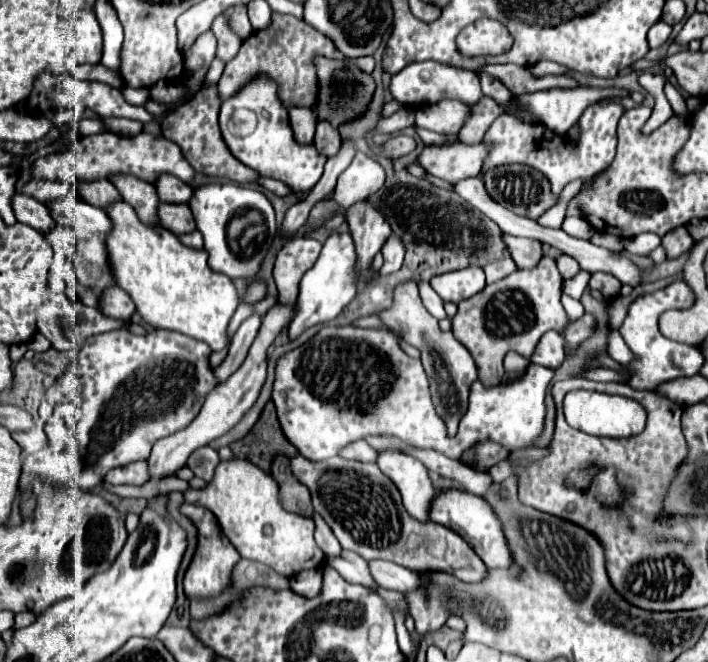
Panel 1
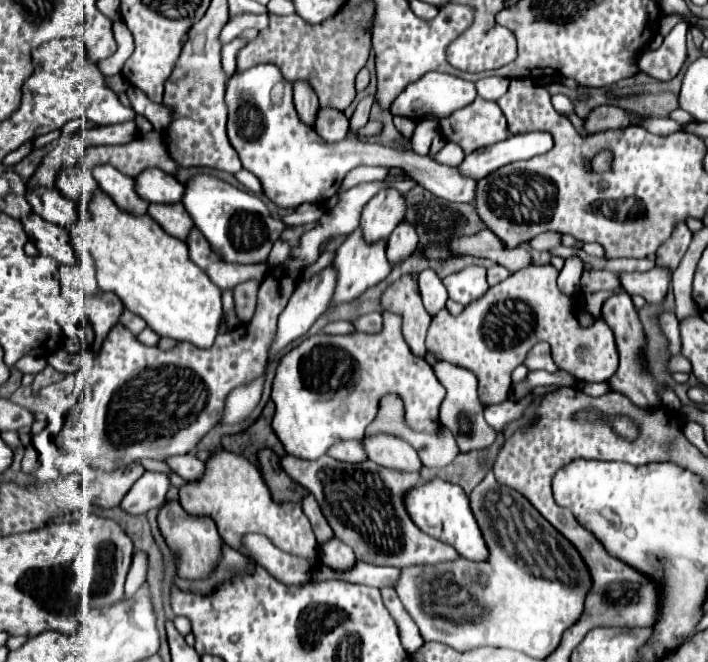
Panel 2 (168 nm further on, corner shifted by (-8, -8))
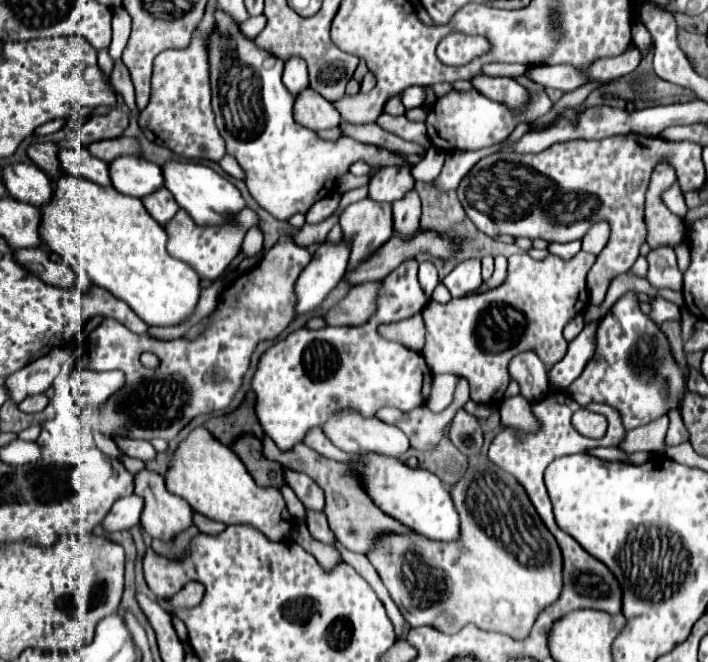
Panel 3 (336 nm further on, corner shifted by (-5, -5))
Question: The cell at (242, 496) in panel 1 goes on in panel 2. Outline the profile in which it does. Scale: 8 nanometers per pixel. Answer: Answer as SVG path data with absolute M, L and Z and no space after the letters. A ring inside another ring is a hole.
M220 447L214 449L206 461L206 477L202 477L202 481L194 481L194 485L190 483L182 485L180 501L190 515L212 517L222 541L226 541L234 549L240 547L240 537L252 531L270 537L270 541L278 549L304 557L314 567L318 565L318 541L300 503L298 505L290 505L290 501L286 501L286 505L274 503L260 475L260 469L242 455L224 451Z

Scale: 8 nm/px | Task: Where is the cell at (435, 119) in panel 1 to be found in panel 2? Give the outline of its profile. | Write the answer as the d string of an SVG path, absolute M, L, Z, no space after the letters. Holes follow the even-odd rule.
M438 121L418 123L412 135L412 151L418 155L428 155L434 135L438 135Z

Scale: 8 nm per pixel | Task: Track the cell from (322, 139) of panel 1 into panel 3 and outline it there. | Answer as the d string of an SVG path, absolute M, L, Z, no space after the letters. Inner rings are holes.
M311 88L303 90L303 98L295 100L293 112L295 120L313 132L329 130L341 124L341 114L337 112L337 108L321 94L315 94Z

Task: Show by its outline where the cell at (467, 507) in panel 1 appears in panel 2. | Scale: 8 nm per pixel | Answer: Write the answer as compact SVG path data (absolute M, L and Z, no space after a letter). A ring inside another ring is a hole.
M436 477L424 485L416 485L414 489L406 491L404 501L406 501L406 511L410 513L410 519L426 535L430 535L446 545L452 545L462 557L466 557L470 561L486 561L488 559L486 543L484 543L482 533L472 515L468 495L462 491L462 487Z

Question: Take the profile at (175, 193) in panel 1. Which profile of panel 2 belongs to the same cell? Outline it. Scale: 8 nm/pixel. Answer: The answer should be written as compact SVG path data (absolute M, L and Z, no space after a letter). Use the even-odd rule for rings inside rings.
M150 167L144 169L134 183L138 185L138 197L146 197L150 203L176 203L182 199L184 185L170 177L170 173L162 173L162 169Z

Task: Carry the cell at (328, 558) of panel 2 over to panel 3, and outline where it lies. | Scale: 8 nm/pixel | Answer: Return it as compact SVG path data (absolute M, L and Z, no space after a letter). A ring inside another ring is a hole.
M307 510L307 528L311 532L311 536L323 544L329 544L333 546L337 540L335 540L335 534L331 532L329 524L327 524L327 518L325 514L315 514L315 512L309 512Z

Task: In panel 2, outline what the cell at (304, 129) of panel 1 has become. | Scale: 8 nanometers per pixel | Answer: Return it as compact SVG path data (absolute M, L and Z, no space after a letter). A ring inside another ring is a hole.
M306 81L294 83L294 105L296 105L298 117L306 125L314 125L320 105L318 105L318 97L314 97L314 89L310 89L310 85L306 85Z

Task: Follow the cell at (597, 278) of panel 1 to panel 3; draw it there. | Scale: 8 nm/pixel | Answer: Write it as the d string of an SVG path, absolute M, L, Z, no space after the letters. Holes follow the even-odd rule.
M621 296L599 322L597 350L583 374L569 386L569 394L581 404L603 402L615 406L623 418L623 426L633 430L669 412L679 404L683 392L683 372L675 364L665 334L639 310L635 296ZM647 338L649 342L639 342Z

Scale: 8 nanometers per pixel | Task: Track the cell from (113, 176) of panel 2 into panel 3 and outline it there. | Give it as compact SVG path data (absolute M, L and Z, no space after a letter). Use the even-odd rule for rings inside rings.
M87 148L59 150L59 160L61 160L63 172L67 172L71 176L83 176L101 186L111 186L107 162L103 162L103 160L99 162L99 158L91 156L87 152Z

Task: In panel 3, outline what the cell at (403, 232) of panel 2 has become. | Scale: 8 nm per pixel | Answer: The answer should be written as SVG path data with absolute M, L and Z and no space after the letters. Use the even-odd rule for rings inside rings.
M411 190L407 198L393 204L393 232L399 236L413 236L419 230L419 214L421 202L415 190Z

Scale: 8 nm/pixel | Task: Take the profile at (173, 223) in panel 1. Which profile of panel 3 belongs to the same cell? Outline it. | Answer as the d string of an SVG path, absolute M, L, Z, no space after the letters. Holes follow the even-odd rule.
M165 188L157 190L155 194L149 194L147 198L143 198L143 206L147 208L147 212L161 224L165 226L179 210L179 204L175 202L173 194L169 194Z

